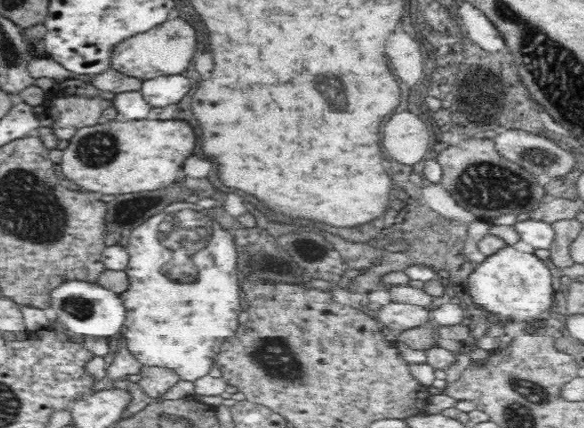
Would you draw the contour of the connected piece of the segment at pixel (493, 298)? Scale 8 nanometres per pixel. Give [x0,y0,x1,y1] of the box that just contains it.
[465,245,558,327]

